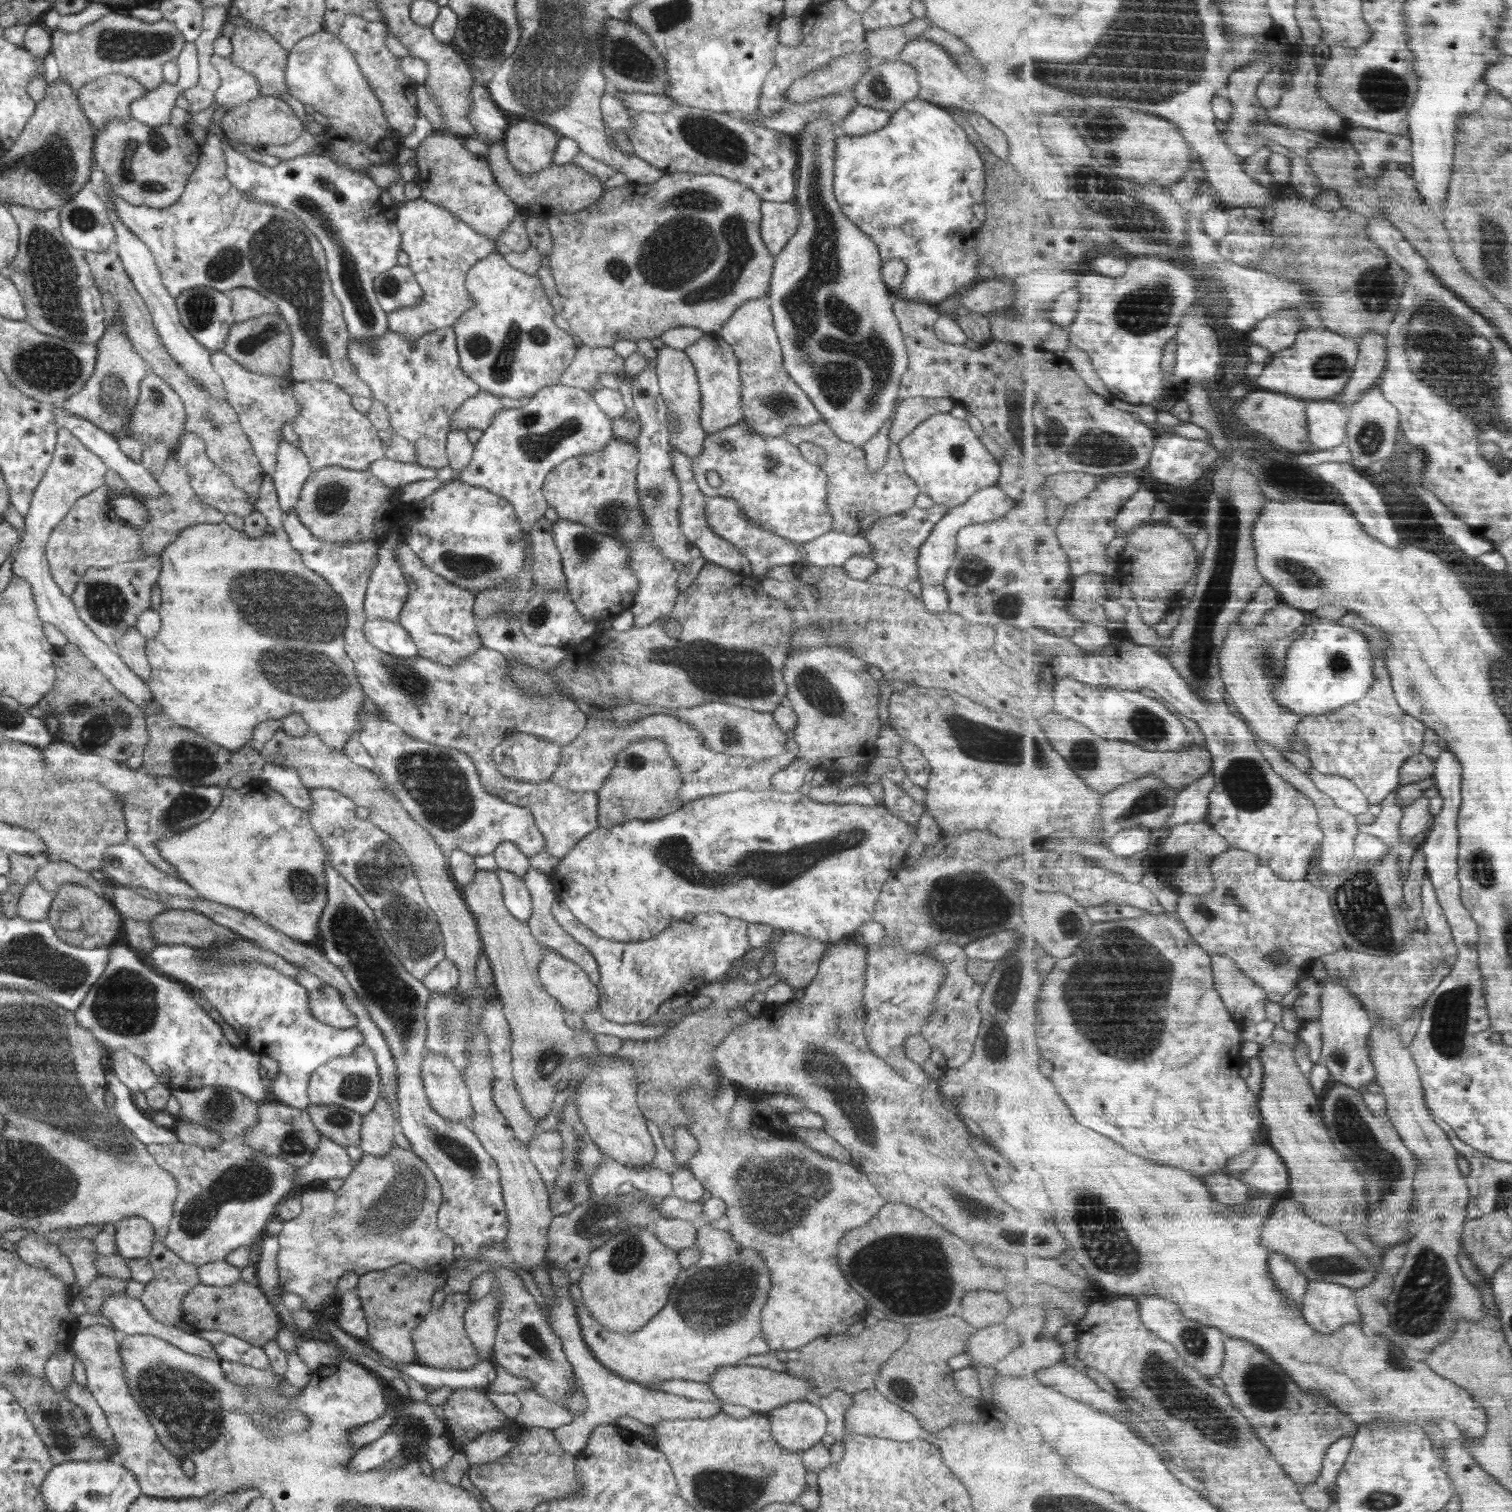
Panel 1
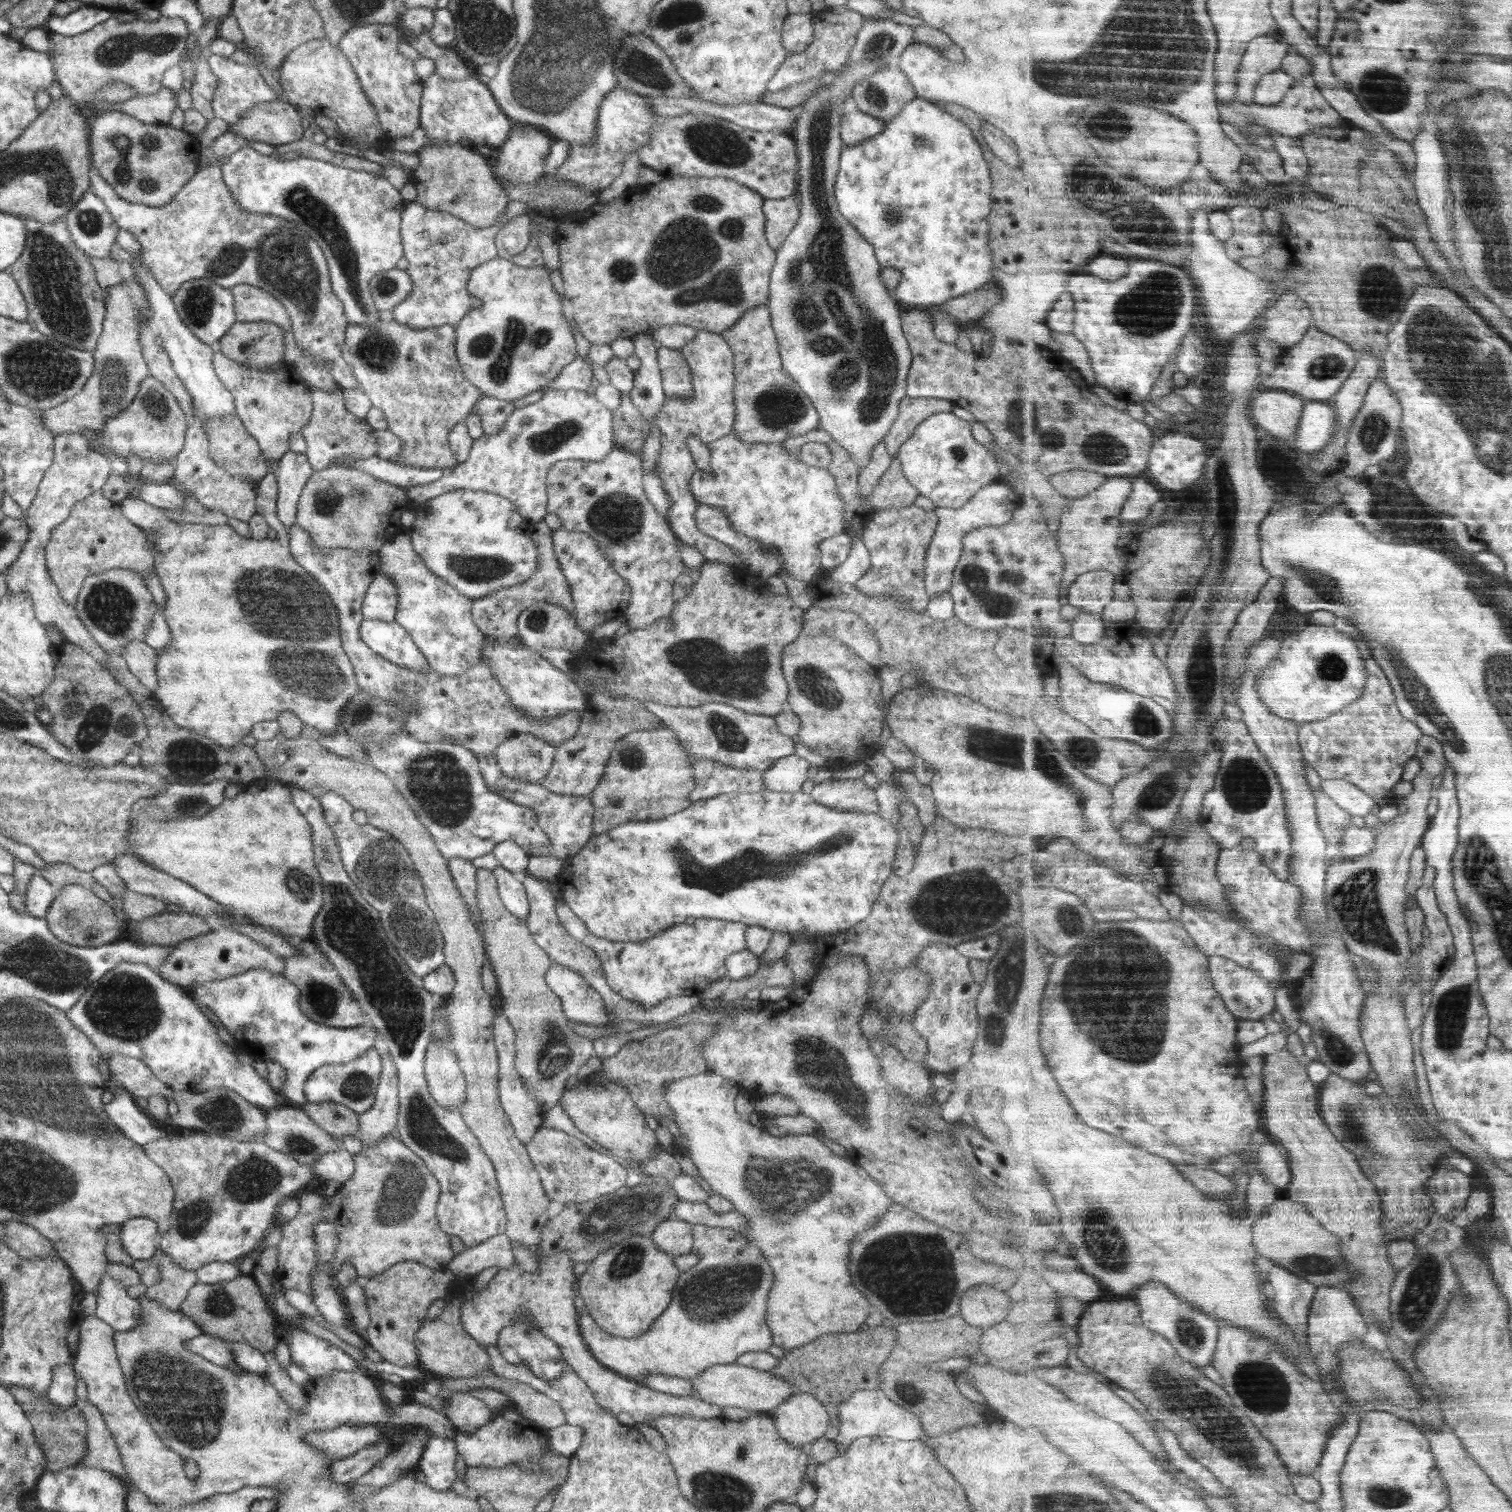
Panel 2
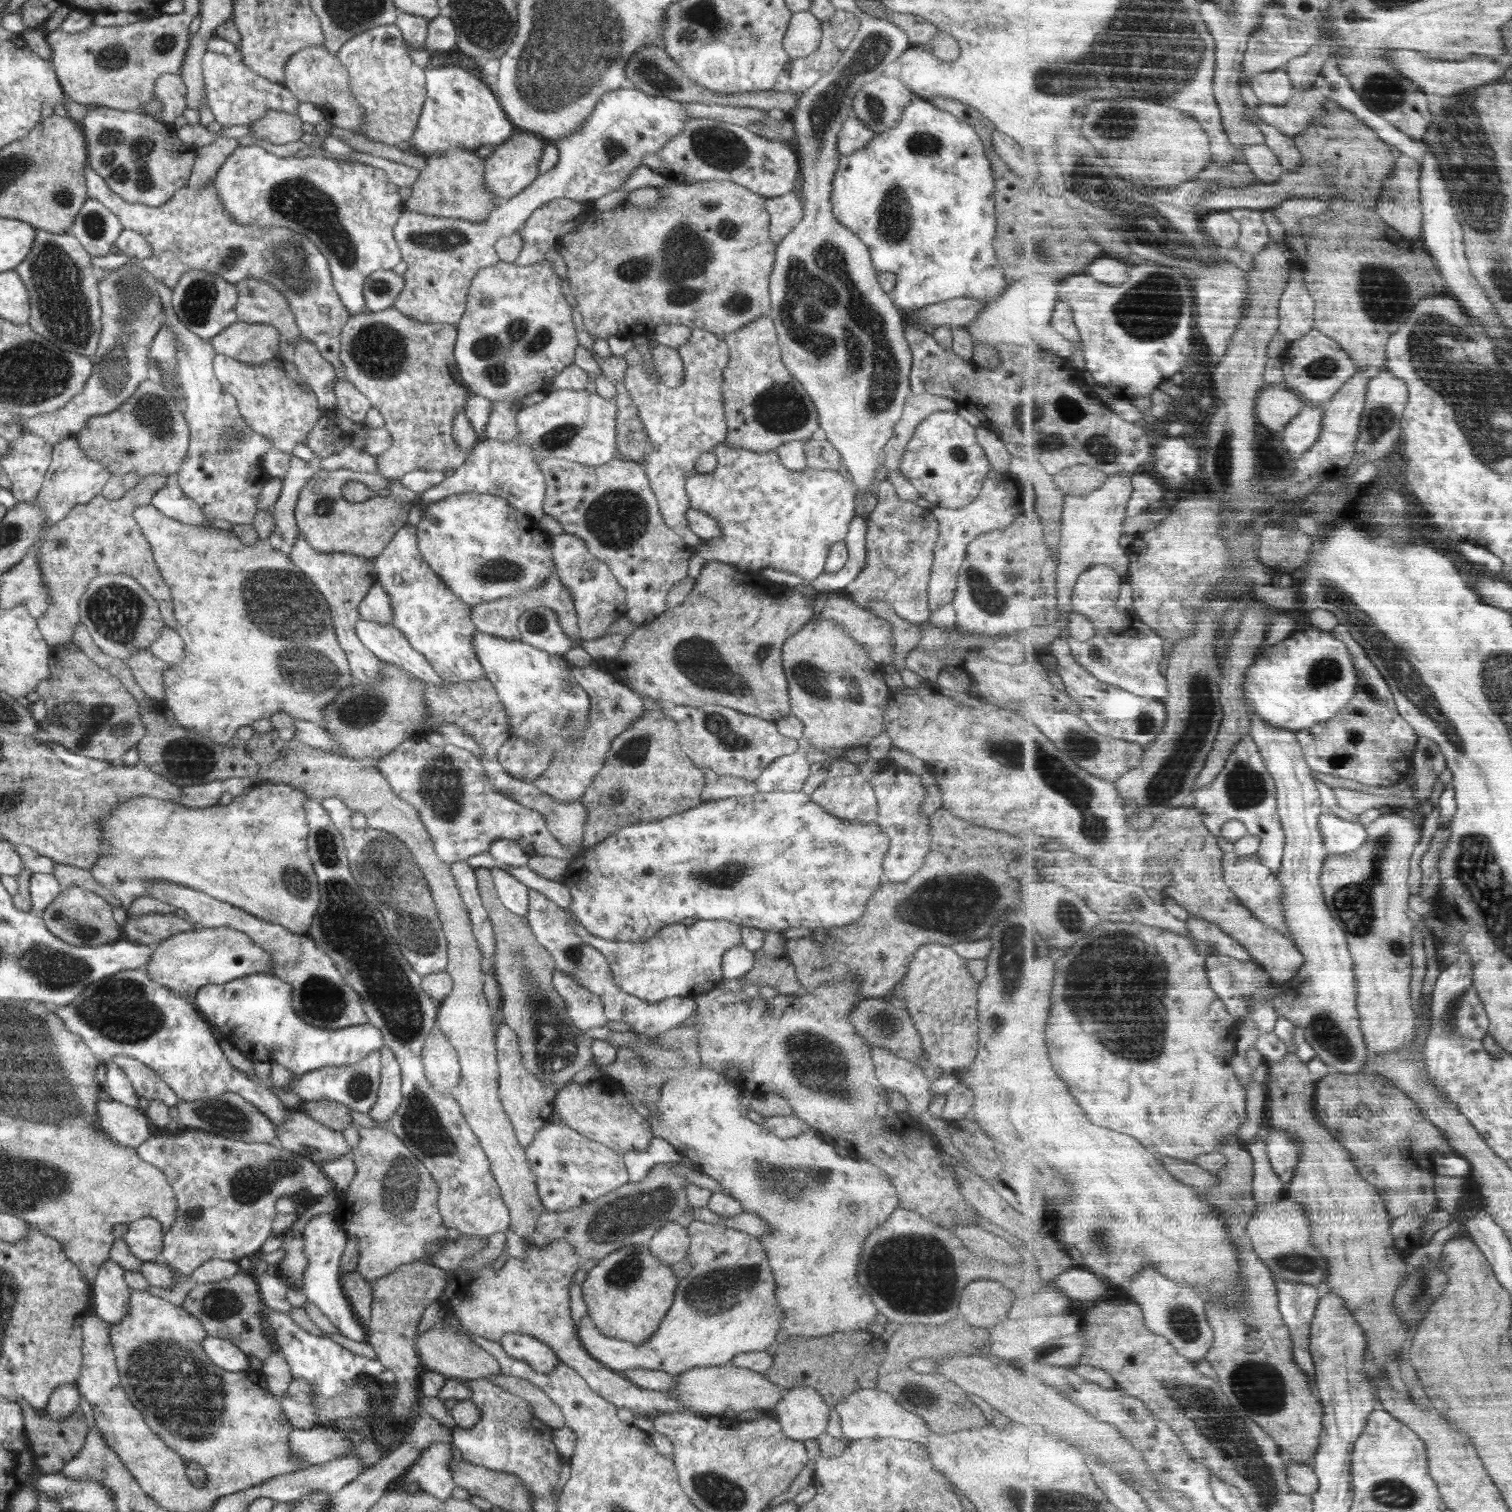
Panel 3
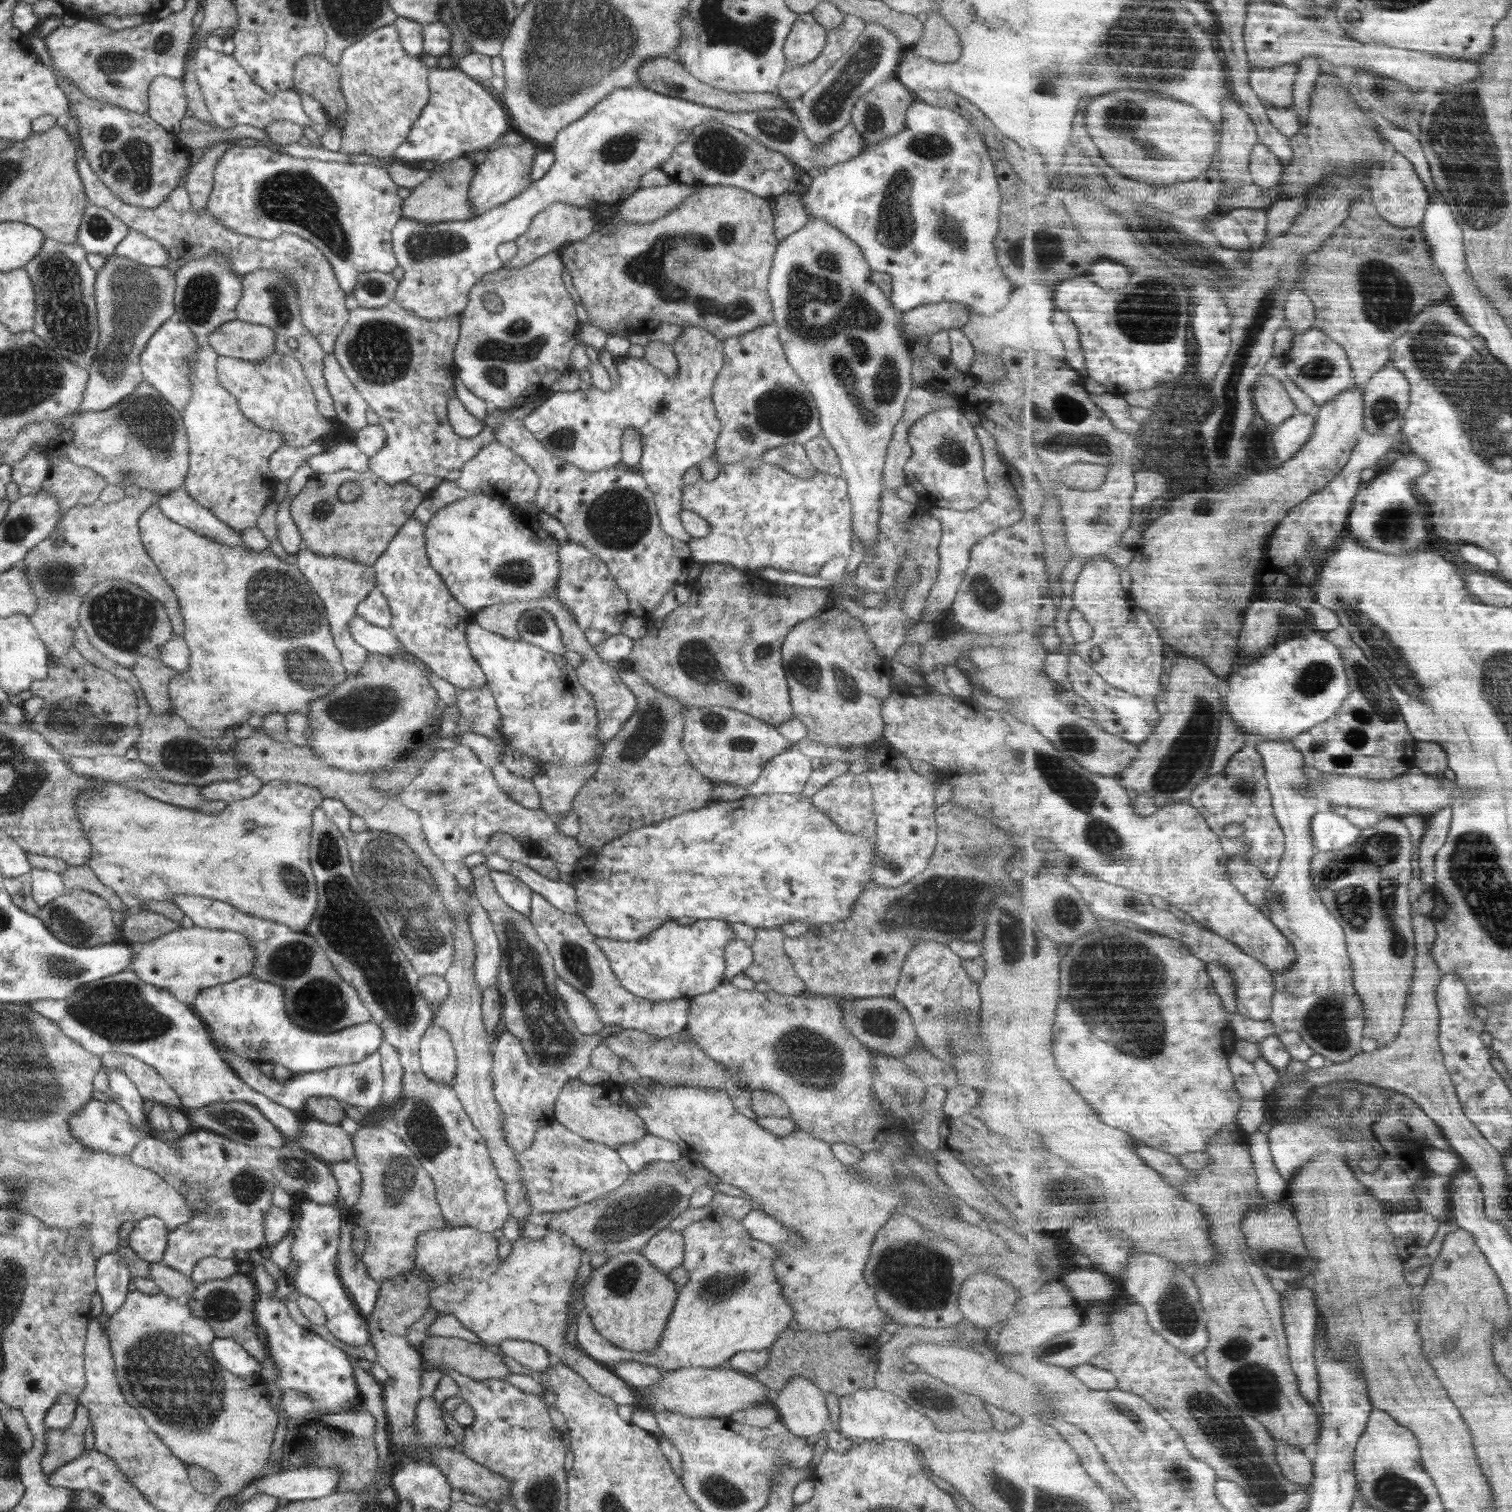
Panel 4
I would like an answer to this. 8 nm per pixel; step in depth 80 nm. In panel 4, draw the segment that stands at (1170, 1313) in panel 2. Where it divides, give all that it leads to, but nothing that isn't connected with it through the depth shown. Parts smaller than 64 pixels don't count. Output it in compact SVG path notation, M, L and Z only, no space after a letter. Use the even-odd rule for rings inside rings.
M1142 1254L1131 1260L1126 1272L1126 1289L1136 1303L1147 1310L1150 1324L1162 1333L1170 1344L1190 1355L1204 1352L1210 1344L1209 1316L1202 1302L1197 1281L1171 1258Z

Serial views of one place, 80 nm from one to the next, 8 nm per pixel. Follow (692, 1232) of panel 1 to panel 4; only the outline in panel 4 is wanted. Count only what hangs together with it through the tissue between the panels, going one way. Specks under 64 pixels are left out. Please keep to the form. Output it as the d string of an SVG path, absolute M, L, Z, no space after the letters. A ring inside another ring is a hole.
M666 1228L652 1236L639 1252L650 1264L668 1274L683 1264L684 1237L682 1232L672 1232Z

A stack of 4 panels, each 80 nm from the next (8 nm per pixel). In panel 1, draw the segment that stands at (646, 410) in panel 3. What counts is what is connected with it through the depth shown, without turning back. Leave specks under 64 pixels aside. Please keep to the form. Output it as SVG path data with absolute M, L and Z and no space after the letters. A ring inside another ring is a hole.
M703 333L700 340L683 351L686 353L697 371L698 384L701 392L700 426L704 432L714 434L731 424L743 420L741 399L741 376L738 361L733 349L718 333ZM674 448L671 450L671 457L673 460L674 474L681 482L680 491L682 507L679 508L679 527L681 528L683 534L683 541L689 547L696 547L706 561L718 564L718 566L727 568L735 573L750 576L750 561L731 542L724 540L721 536L712 532L712 529L709 527L709 522L705 517L705 514L707 513L705 512L705 504L707 503L708 498L700 492L700 488L695 482L691 467L691 460L685 454L682 454L678 449Z

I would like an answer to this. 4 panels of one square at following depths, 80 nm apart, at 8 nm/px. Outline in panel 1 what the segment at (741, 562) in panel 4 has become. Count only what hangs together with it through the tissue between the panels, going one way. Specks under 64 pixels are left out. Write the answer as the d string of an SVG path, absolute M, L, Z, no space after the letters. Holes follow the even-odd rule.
M743 420L731 424L714 434L708 434L703 442L703 451L699 456L690 458L693 477L700 488L700 492L708 499L718 496L733 498L747 520L759 524L768 532L773 532L782 538L793 540L797 544L810 542L825 532L832 530L832 517L827 503L827 476L820 466L810 464L799 451L782 436L764 436L749 428ZM706 472L718 472L722 485L718 488L710 486L706 481Z

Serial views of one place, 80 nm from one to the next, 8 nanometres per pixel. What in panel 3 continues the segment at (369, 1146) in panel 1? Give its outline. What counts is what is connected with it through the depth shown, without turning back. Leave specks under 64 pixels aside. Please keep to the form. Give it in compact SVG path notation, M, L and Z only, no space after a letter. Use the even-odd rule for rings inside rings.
M384 1045L380 1052L380 1081L376 1102L369 1115L374 1122L385 1122L401 1103L401 1068L394 1053Z

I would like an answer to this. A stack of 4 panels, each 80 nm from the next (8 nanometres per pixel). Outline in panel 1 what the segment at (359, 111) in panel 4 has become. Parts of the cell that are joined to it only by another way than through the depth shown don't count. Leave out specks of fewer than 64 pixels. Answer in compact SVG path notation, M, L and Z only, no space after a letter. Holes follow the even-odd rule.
M346 15L337 35L342 44L345 44L346 48L353 52L362 74L369 81L369 85L373 88L384 109L391 130L394 130L400 137L406 137L415 129L414 123L418 109L415 90L418 84L399 70L399 58L384 43L388 32L387 24L382 21L370 22L356 15Z

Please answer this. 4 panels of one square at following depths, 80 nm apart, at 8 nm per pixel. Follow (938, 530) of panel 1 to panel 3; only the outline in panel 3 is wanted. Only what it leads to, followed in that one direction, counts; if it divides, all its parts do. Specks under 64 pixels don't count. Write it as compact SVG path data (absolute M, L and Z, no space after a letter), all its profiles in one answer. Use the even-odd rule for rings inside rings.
M995 467L983 480L983 486L978 498L964 508L942 508L934 507L931 511L939 522L939 535L933 548L933 565L930 580L927 586L927 599L929 610L935 610L943 604L951 603L958 582L958 571L966 558L966 549L971 540L980 534L1006 528L1014 522L1014 519L1028 508L1037 510L1038 496L1028 496L1028 492L1022 492L1018 484L1018 470L1014 470L1014 476L1010 474L1007 467ZM1030 502L1030 504L1028 504Z

